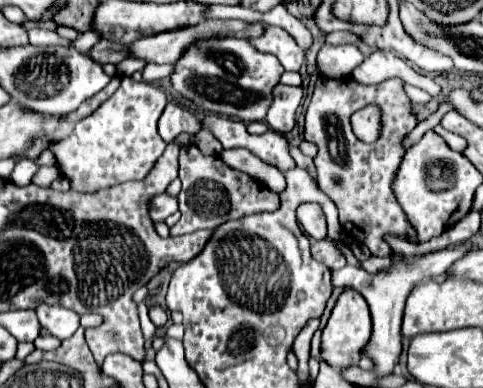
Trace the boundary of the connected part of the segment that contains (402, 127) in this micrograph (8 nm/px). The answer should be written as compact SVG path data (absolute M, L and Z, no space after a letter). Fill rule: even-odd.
M351 76L339 80L319 78L315 84L315 92L305 114L305 140L315 142L319 148L317 158L313 160L317 166L319 188L335 202L341 226L357 242L365 244L373 256L391 254L391 248L383 240L385 232L393 236L415 234L391 192L391 180L405 154L401 148L401 138L415 126L415 108L403 92L403 82L399 78L385 80L371 88L357 84ZM367 104L377 104L383 110L383 132L373 144L359 142L349 124L349 116ZM337 176L341 178L341 184L333 182Z

